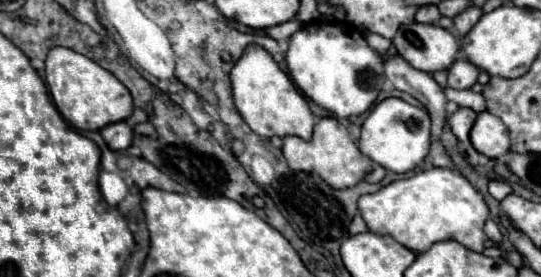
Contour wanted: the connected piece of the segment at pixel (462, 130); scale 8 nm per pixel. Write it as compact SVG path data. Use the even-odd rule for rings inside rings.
M459 108L457 112L451 114L449 126L451 126L453 134L457 136L457 146L471 146L469 130L471 130L475 118L477 118L477 112L471 108Z

